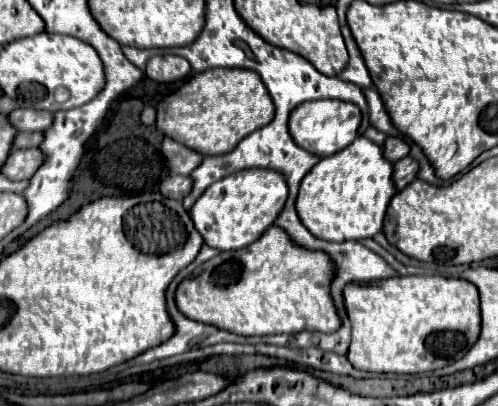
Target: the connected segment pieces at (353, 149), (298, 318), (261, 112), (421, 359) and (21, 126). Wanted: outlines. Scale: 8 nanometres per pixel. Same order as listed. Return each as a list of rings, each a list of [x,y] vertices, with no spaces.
[[[358,136],[348,148],[322,158],[302,180],[296,210],[302,224],[318,238],[330,242],[372,238],[384,226],[386,210],[396,194],[392,184],[392,162],[384,160],[380,146]]]
[[[272,226],[268,228],[268,232],[264,232],[264,236],[260,236],[260,240],[252,242],[248,248],[220,252],[218,256],[204,262],[204,266],[194,270],[178,286],[176,302],[178,308],[192,320],[206,322],[244,336],[293,335],[303,330],[336,332],[342,320],[334,306],[332,294],[328,292],[328,288],[332,286],[332,276],[336,276],[336,272],[332,272],[332,260],[328,260],[326,252],[300,248],[298,244],[292,244],[290,236],[282,228]]]
[[[216,68],[194,74],[184,86],[168,94],[158,106],[156,126],[162,134],[182,142],[206,156],[226,154],[248,134],[270,124],[274,118],[274,102],[254,70]]]
[[[396,276],[372,284],[348,284],[344,304],[352,322],[348,360],[358,370],[418,374],[464,358],[480,336],[478,288],[462,278]]]
[[[20,108],[20,110],[10,112],[10,120],[22,132],[36,132],[36,130],[44,132],[52,126],[52,112]]]

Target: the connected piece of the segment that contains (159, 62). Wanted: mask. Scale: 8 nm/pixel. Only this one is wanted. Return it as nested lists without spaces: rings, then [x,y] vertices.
[[[158,54],[154,58],[148,60],[146,66],[146,76],[156,80],[156,82],[176,82],[182,80],[186,76],[190,76],[192,68],[188,64],[188,60],[184,60],[182,56],[176,54]]]

